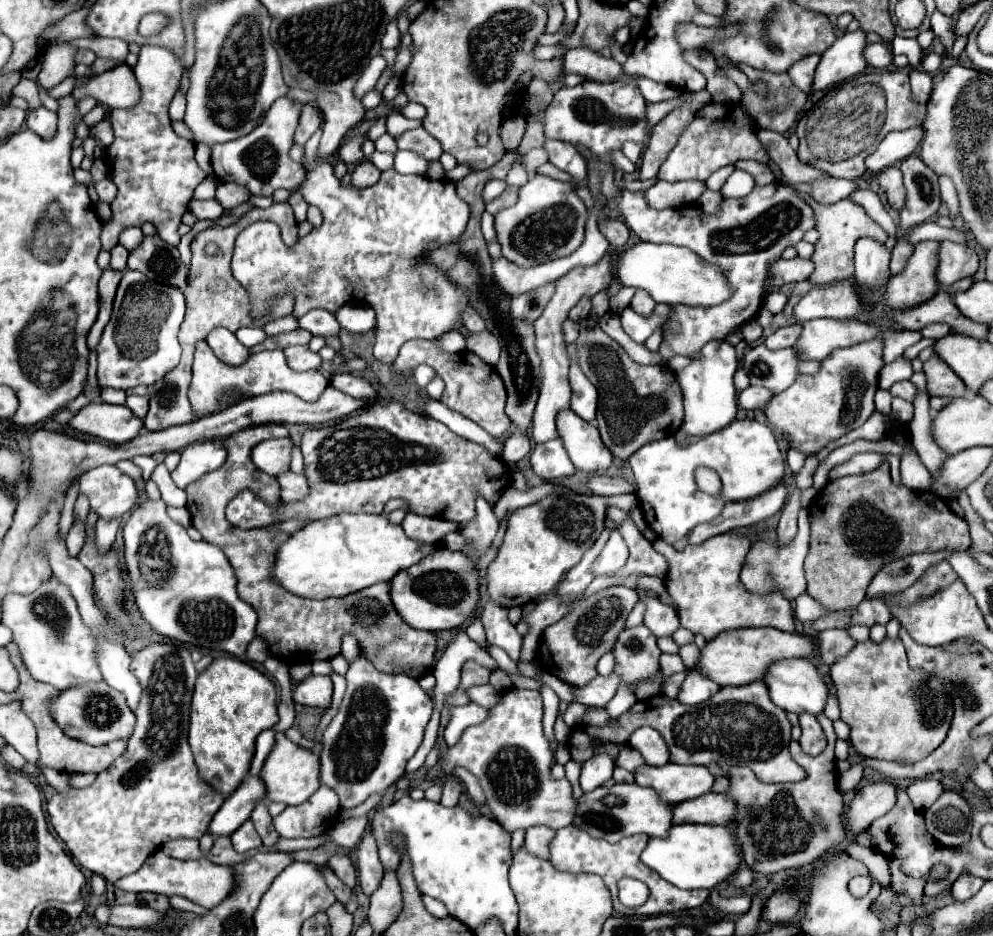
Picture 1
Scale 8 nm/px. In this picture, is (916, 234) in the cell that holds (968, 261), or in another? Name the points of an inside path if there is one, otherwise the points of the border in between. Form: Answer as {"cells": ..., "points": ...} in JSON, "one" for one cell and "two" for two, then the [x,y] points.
{"cells":"two","points":[[939,243],[942,240],[949,240],[958,244],[969,245]]}

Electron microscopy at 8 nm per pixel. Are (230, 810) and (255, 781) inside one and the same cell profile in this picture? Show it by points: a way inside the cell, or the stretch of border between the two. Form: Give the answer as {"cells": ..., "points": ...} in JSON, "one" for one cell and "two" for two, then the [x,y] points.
{"cells":"one","points":[[242,795]]}

